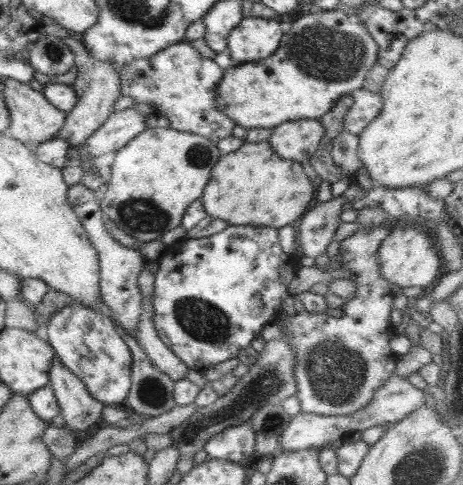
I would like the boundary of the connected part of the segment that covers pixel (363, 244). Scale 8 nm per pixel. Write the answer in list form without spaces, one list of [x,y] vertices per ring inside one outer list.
[[[381,225],[361,226],[353,235],[349,235],[334,246],[332,251],[341,254],[340,268],[355,274],[356,295],[345,301],[342,306],[345,313],[341,317],[336,318],[326,312],[294,313],[291,311],[286,319],[278,321],[279,325],[282,323],[282,326],[288,330],[290,334],[288,341],[296,356],[294,377],[297,385],[296,395],[302,412],[333,417],[353,415],[369,405],[375,391],[391,378],[396,369],[399,356],[389,347],[389,340],[397,334],[389,322],[391,310],[394,308],[394,295],[391,292],[394,284],[381,276],[377,264],[378,248],[388,233],[388,230]]]

